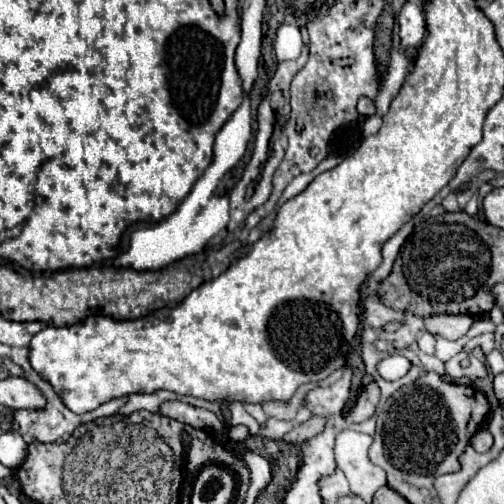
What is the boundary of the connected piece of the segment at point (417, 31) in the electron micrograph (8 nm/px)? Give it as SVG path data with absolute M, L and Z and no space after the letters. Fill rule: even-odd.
M408 2L398 18L402 48L418 48L426 36L426 20L420 6Z

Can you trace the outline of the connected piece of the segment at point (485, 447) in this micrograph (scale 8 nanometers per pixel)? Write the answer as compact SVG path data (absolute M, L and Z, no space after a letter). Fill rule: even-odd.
M478 430L474 436L472 436L472 448L476 452L488 452L490 446L492 446L492 434L488 430Z

